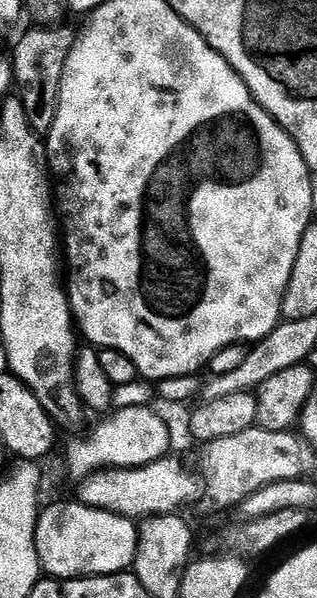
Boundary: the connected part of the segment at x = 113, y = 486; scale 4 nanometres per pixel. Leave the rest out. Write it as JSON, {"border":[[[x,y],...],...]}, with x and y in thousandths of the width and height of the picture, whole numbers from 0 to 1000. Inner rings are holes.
{"border":[[[552,761],[508,764],[438,784],[306,784],[256,799],[259,811],[240,824],[259,843],[344,858],[375,858],[382,865],[457,868],[546,860],[571,844],[587,844],[625,824],[625,804],[574,779],[574,771]]]}

